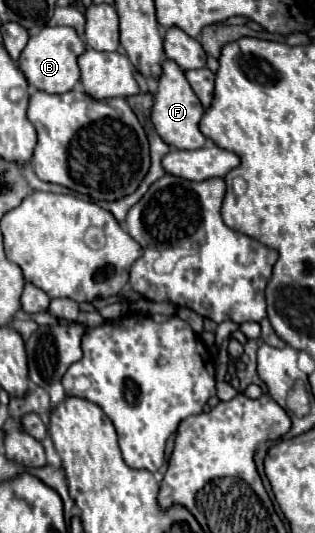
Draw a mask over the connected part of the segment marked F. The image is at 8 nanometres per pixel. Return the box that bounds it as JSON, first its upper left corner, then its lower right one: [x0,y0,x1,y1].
[151,61,205,149]

